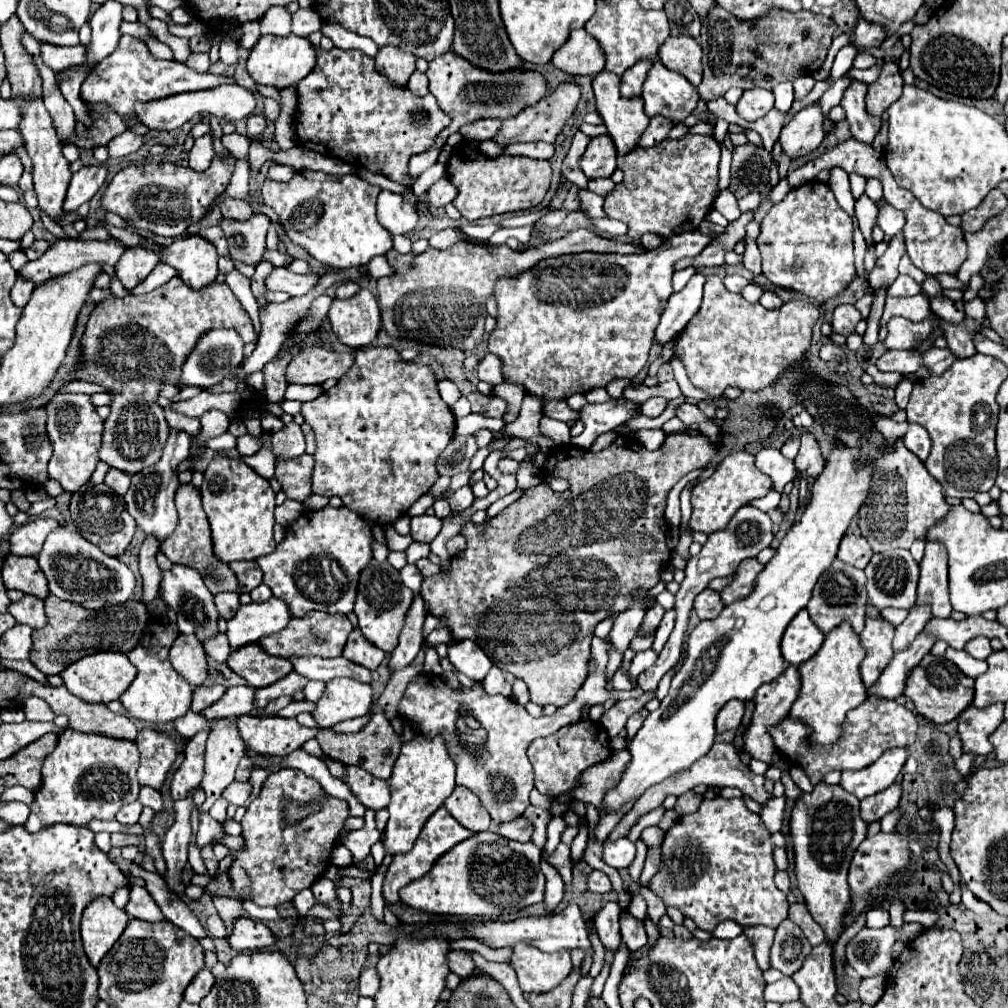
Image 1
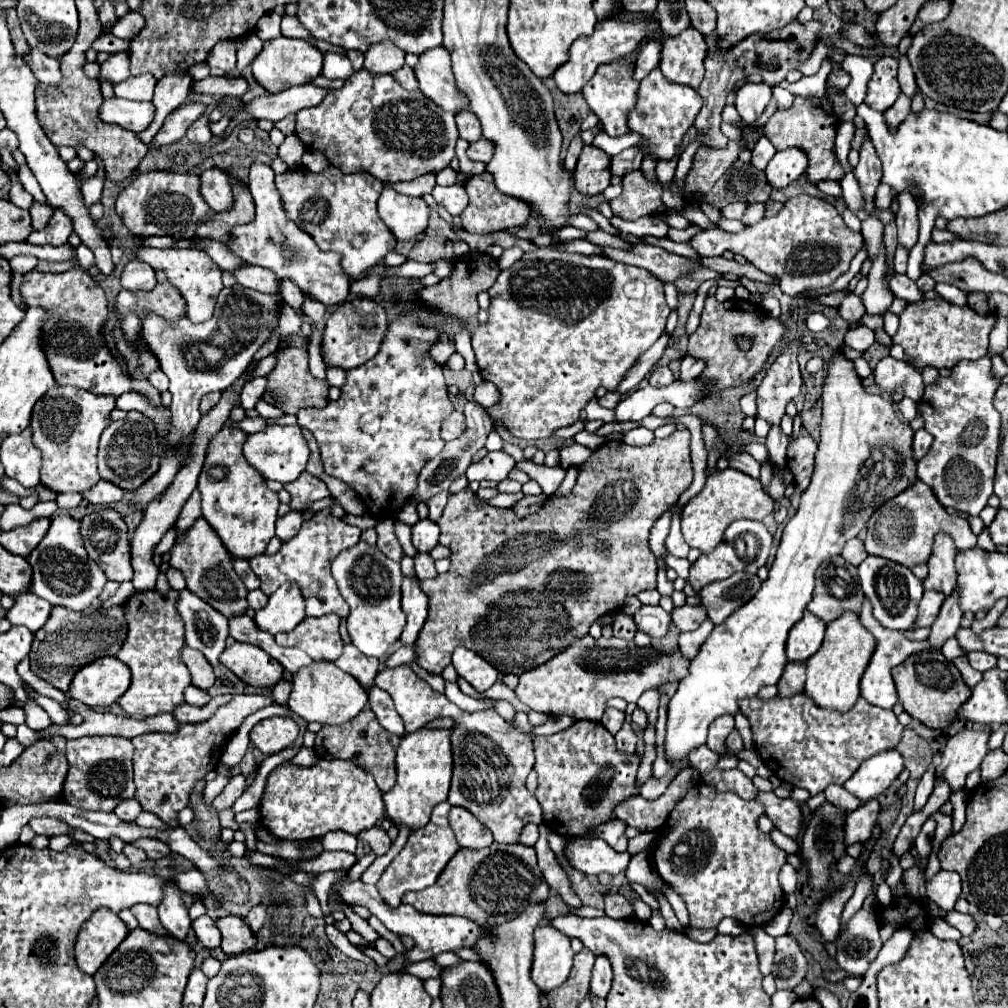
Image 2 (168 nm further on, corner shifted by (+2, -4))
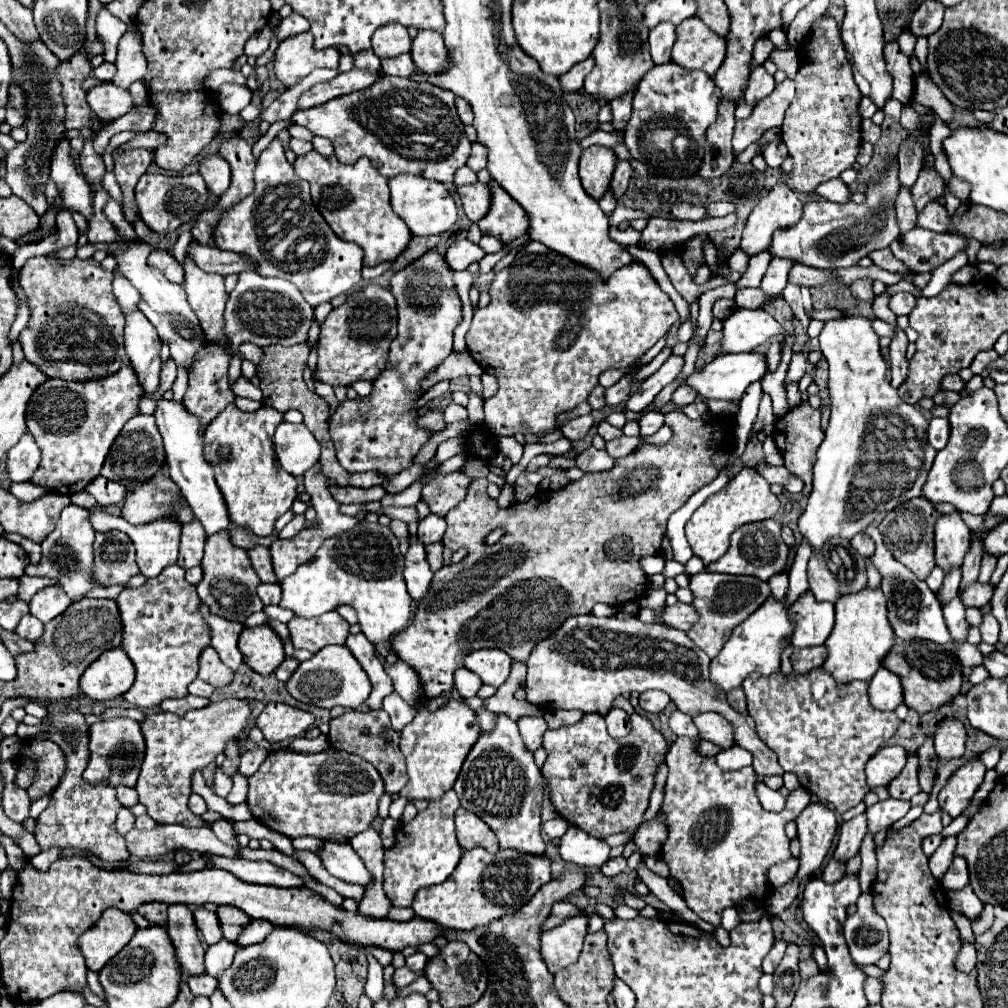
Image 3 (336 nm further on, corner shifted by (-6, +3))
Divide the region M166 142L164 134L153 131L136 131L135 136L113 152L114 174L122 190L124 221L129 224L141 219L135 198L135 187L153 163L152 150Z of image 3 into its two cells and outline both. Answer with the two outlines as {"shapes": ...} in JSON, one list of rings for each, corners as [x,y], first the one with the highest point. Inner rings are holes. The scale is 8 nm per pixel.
{"shapes":[[[[136,131],[135,136],[125,144],[121,144],[120,151],[129,151],[131,149],[154,150],[166,142],[164,134],[153,131]]],[[[131,149],[113,152],[114,174],[122,190],[122,210],[124,221],[129,224],[141,219],[135,198],[135,187],[141,177],[147,173],[149,165],[153,163],[154,157],[150,150]]]]}

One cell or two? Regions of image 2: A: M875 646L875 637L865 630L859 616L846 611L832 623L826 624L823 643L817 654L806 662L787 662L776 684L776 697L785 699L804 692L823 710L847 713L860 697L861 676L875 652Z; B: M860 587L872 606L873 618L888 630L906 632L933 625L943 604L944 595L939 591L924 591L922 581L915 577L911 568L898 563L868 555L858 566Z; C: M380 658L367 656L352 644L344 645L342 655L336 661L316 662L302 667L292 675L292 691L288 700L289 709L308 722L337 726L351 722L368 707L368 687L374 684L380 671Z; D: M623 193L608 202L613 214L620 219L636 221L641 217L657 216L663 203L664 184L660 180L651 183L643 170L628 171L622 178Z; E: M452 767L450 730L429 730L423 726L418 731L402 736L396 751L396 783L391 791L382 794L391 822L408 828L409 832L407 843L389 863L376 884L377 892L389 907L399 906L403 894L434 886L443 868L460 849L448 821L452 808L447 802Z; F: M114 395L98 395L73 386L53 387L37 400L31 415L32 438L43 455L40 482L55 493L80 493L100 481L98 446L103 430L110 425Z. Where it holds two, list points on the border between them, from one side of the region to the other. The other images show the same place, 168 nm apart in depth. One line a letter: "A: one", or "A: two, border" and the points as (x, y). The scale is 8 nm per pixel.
A: two, border (806, 662), (805, 681), (803, 683), (804, 691)
B: two, border (924, 591), (917, 606), (913, 628)
C: two, border (332, 662), (350, 673), (366, 689)
D: one
E: two, border (446, 801), (442, 800), (439, 802), (430, 812), (426, 823), (409, 833)
F: one

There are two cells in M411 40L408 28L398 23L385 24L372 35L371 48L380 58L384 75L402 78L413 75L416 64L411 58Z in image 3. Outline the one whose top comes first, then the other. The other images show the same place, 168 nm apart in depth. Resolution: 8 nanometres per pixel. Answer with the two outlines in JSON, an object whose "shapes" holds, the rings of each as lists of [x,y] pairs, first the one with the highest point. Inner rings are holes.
{"shapes":[[[[385,24],[372,35],[371,48],[380,59],[395,58],[410,53],[411,40],[408,28],[402,24]]],[[[405,53],[395,58],[380,59],[384,75],[410,78],[413,75],[416,64],[411,58],[411,53]]]]}

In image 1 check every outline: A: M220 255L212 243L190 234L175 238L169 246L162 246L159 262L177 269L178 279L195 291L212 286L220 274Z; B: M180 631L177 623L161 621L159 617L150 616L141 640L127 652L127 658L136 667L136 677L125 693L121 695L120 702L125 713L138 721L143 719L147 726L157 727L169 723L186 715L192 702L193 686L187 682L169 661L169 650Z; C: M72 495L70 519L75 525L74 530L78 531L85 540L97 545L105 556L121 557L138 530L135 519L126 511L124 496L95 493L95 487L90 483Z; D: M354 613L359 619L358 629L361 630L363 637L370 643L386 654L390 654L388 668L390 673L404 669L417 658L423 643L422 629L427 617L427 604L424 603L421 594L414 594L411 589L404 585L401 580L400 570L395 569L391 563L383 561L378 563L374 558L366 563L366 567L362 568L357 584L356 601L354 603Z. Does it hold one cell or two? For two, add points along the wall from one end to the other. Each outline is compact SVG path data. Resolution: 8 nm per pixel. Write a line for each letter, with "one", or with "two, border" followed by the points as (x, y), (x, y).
A: one
B: one
C: one
D: two, border (414, 594), (406, 611), (403, 625), (397, 637), (396, 646), (389, 653)

